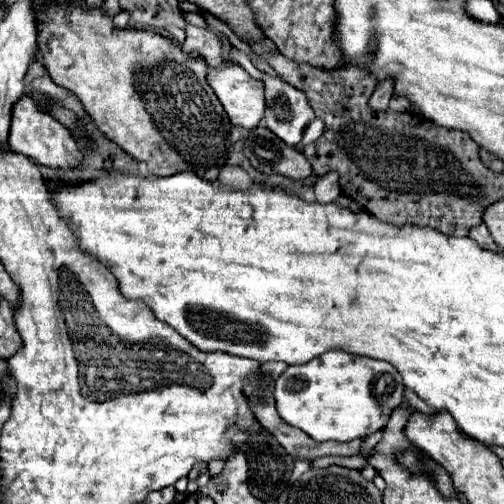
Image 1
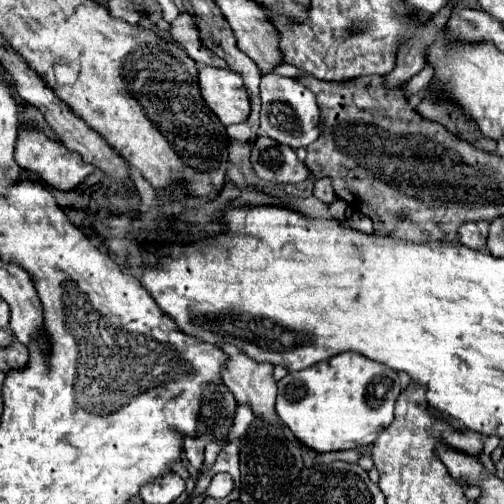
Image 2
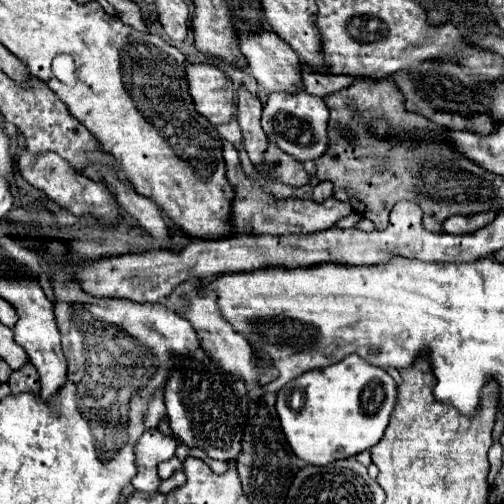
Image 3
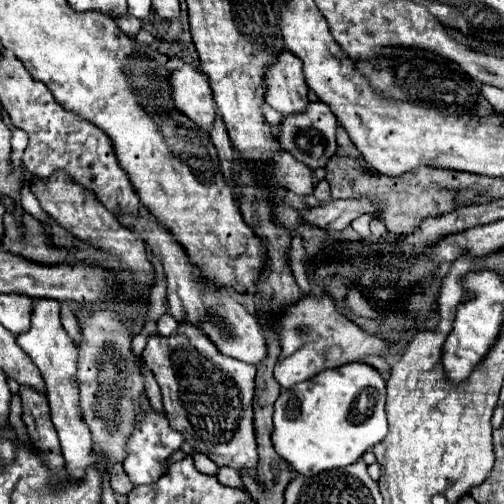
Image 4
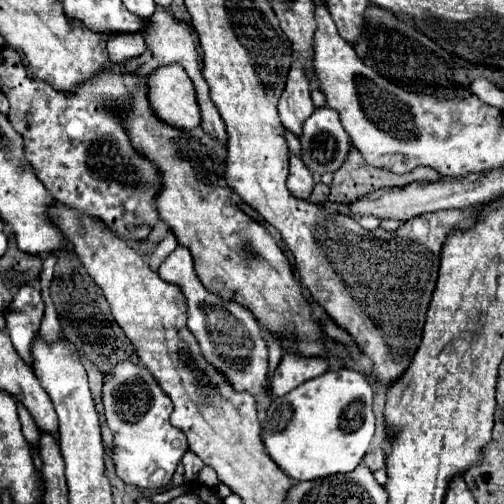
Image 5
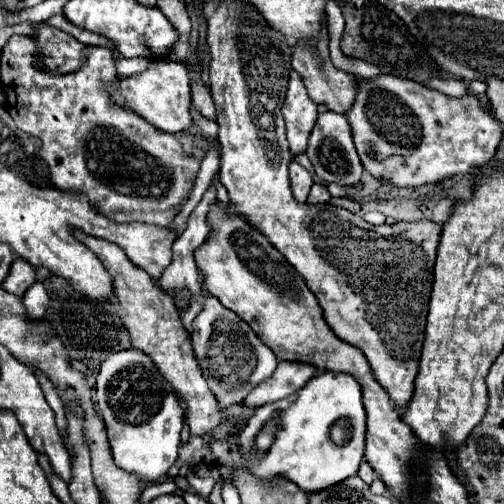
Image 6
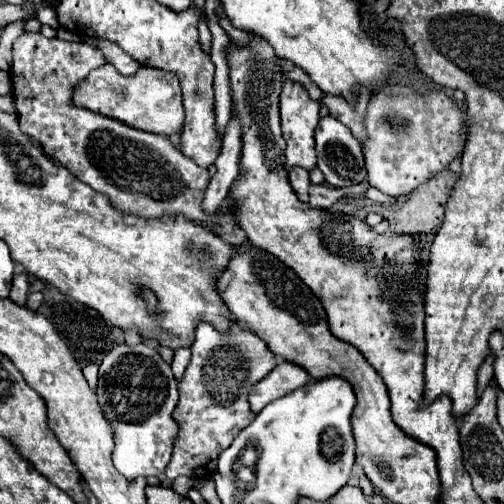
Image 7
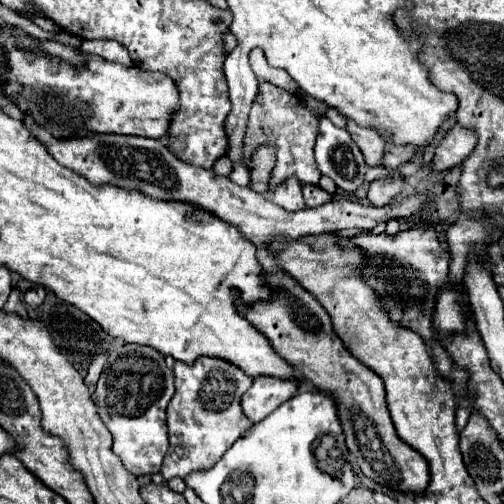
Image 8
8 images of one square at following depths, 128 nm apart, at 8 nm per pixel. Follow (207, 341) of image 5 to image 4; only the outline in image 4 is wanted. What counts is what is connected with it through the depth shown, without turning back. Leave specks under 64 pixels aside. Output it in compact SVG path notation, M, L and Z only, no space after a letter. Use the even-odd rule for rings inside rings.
M206 292L202 300L210 314L198 324L198 328L212 340L212 344L218 348L220 354L254 364L254 366L266 358L266 342L264 342L262 328L256 320L256 316L248 314L242 304L238 304L236 300L232 300L230 296L224 296L220 292Z

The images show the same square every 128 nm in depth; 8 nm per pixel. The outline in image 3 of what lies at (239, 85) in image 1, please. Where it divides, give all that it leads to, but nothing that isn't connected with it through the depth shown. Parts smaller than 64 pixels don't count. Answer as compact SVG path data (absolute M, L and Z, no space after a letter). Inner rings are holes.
M188 64L186 76L196 110L214 126L226 124L234 114L234 90L226 74L214 64Z

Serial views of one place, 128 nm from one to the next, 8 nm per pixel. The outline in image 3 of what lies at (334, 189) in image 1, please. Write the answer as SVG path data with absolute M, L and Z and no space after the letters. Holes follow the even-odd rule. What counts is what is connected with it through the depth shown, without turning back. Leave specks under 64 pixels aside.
M318 182L314 186L314 200L316 202L324 202L330 196L332 196L332 184L330 182Z

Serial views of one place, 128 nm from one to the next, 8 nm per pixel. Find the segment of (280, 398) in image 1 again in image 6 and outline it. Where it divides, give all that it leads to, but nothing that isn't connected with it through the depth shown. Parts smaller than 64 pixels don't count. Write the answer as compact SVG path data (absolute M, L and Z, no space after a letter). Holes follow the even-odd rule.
M320 372L288 398L260 406L240 432L240 452L258 480L280 476L312 494L336 486L358 472L364 458L364 436L366 412L362 406L362 388L356 378L350 374ZM270 420L276 422L274 442L268 452L260 454L254 450L254 438Z

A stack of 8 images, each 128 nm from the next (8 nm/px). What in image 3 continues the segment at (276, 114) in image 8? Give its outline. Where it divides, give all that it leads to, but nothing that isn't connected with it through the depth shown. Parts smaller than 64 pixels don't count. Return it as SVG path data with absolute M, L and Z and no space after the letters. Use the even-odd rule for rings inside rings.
M236 24L236 26L240 32L240 48L248 60L248 66L250 66L252 76L256 78L260 90L264 90L266 94L270 94L270 92L294 94L294 92L304 88L304 84L302 84L302 62L296 56L296 52L290 48L290 44L280 40L280 36L276 36L274 32L264 30L260 34L252 34L252 32L248 32L246 24Z

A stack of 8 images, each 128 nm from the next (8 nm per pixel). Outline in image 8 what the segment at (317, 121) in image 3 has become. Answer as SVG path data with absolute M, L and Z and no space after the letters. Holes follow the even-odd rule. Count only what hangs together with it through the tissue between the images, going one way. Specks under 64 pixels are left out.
M328 118L320 120L320 134L316 138L316 164L324 176L330 176L338 188L356 192L364 184L368 166L352 136L336 128Z

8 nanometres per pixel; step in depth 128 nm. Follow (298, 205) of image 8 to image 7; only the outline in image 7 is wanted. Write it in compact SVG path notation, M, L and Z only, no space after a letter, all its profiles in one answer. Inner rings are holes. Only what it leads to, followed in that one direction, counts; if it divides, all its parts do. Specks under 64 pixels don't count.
M292 168L288 172L288 182L298 196L300 202L308 202L308 188L310 188L310 176L304 168Z

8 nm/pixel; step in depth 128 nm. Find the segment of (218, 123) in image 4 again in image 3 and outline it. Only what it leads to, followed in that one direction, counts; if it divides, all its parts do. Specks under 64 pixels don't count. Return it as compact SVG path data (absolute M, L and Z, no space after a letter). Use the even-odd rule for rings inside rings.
M224 142L224 162L226 162L226 177L235 191L236 208L232 204L232 226L238 234L254 232L254 234L274 234L274 236L284 236L284 234L312 234L312 232L322 232L332 226L344 216L352 212L352 206L348 202L340 202L336 198L328 198L326 202L314 202L314 200L276 200L272 194L264 192L254 180L250 180L238 160L238 152L230 142Z

